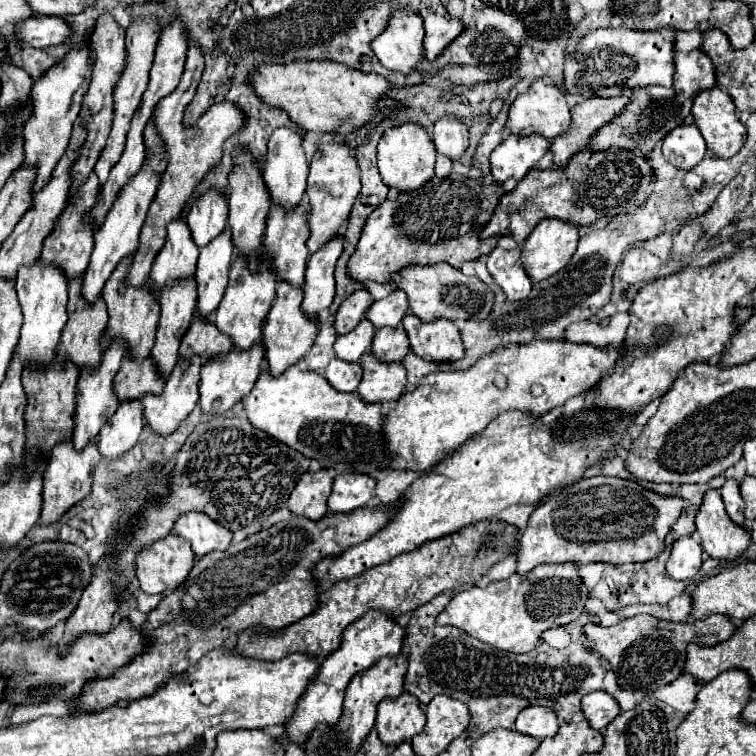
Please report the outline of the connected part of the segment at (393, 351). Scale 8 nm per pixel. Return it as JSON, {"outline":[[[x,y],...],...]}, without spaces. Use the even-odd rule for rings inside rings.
{"outline":[[[382,327],[376,329],[374,341],[372,341],[372,353],[378,361],[392,363],[402,361],[406,353],[410,351],[406,331],[402,327]]]}

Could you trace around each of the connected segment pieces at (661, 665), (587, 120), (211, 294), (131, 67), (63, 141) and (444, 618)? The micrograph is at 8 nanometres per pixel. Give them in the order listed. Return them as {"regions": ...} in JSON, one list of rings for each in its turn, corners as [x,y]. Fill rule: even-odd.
{"regions":[[[[636,615],[620,621],[612,627],[600,627],[596,623],[584,625],[584,635],[594,641],[594,651],[608,659],[610,669],[618,675],[618,685],[630,691],[642,691],[646,695],[654,693],[658,687],[664,687],[678,679],[684,673],[686,645],[716,645],[726,641],[736,631],[736,625],[726,615],[710,615],[692,623],[672,623],[662,621],[652,615]]],[[[592,97],[586,99],[584,103],[576,105],[572,109],[572,125],[566,133],[558,135],[554,139],[554,143],[550,145],[550,151],[554,153],[554,165],[562,167],[568,165],[568,161],[584,147],[588,147],[588,137],[592,137],[592,133],[596,129],[600,129],[600,125],[608,125],[608,121],[612,121],[612,117],[616,117],[616,113],[620,113],[620,109],[624,109],[624,105],[628,105],[628,97],[616,97],[616,99],[602,99],[602,97]]],[[[224,231],[220,237],[216,237],[216,241],[210,241],[204,249],[200,249],[196,265],[196,285],[198,285],[196,315],[204,321],[214,315],[222,301],[224,289],[228,285],[232,253],[234,247],[228,231]]],[[[144,19],[144,21],[136,21],[126,31],[126,63],[124,63],[124,73],[120,73],[120,79],[116,81],[116,89],[114,89],[114,121],[112,121],[112,131],[110,131],[108,143],[102,149],[102,153],[100,153],[98,161],[96,161],[96,169],[94,169],[94,173],[96,173],[98,181],[100,181],[100,187],[104,187],[110,169],[118,163],[118,159],[120,159],[120,155],[124,151],[126,133],[130,129],[132,115],[138,109],[140,97],[142,97],[142,93],[146,91],[146,85],[148,85],[148,71],[150,71],[152,61],[154,61],[154,47],[156,47],[156,41],[158,41],[158,29],[160,27],[156,25],[156,21]]],[[[70,49],[62,63],[48,69],[32,87],[32,111],[24,125],[24,165],[36,169],[36,181],[32,183],[32,195],[40,191],[40,185],[48,181],[56,161],[64,155],[68,147],[68,137],[72,135],[72,125],[78,117],[82,95],[90,81],[90,49]]],[[[576,563],[540,565],[528,575],[510,575],[502,581],[492,581],[486,587],[472,587],[470,591],[456,593],[444,611],[436,617],[438,625],[454,625],[468,635],[512,653],[528,653],[540,643],[546,629],[554,625],[568,625],[578,619],[588,599],[588,587],[578,575]]]]}

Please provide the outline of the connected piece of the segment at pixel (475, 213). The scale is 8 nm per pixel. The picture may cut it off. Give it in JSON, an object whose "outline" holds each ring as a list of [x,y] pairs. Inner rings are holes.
{"outline":[[[452,173],[452,177],[446,179],[434,177],[418,191],[400,193],[396,199],[386,199],[368,217],[356,251],[348,261],[348,275],[356,281],[372,279],[378,283],[388,283],[390,275],[412,263],[432,265],[444,261],[460,269],[464,261],[482,257],[484,241],[480,239],[480,231],[490,221],[504,193],[506,191],[500,183],[484,185],[482,181]]]}

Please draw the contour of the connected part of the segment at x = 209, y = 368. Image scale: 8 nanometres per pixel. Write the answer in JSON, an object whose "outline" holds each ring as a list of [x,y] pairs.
{"outline":[[[256,343],[248,351],[238,351],[232,347],[226,357],[204,363],[200,371],[200,377],[202,377],[200,379],[200,409],[210,415],[222,415],[230,411],[236,403],[242,403],[244,397],[252,391],[260,375],[260,367],[264,363],[262,359],[264,359],[264,347]]]}

